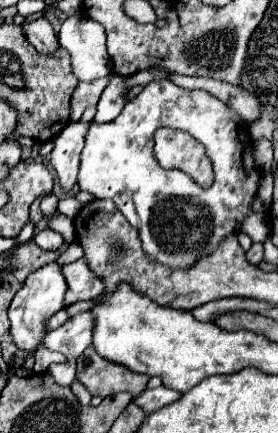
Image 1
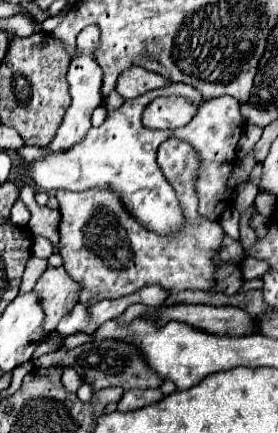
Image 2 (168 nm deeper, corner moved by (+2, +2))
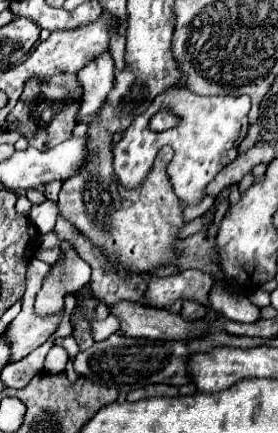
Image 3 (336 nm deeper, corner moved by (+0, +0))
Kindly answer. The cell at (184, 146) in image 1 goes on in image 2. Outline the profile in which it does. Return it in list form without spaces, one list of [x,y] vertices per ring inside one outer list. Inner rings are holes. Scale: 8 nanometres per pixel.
[[[166,140],[158,148],[158,166],[164,174],[164,178],[174,188],[180,208],[184,214],[184,230],[168,236],[160,236],[146,226],[140,226],[136,218],[124,208],[124,204],[118,200],[118,196],[112,190],[100,188],[100,190],[84,190],[84,192],[70,192],[70,190],[56,190],[56,200],[60,204],[60,256],[64,260],[64,268],[68,276],[80,284],[80,304],[92,306],[106,298],[120,298],[126,294],[132,294],[148,284],[160,284],[168,292],[176,294],[182,290],[210,290],[214,286],[214,272],[216,266],[212,262],[212,256],[218,252],[224,230],[216,220],[200,218],[196,212],[196,190],[194,190],[194,178],[196,178],[196,158],[194,150],[182,142],[182,140]]]

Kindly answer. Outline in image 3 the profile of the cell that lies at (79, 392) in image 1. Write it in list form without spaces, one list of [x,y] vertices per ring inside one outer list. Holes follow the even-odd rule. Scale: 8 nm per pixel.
[[[69,335],[65,338],[58,338],[55,340],[54,344],[62,346],[68,352],[72,361],[80,351],[79,346],[77,345],[72,335]]]

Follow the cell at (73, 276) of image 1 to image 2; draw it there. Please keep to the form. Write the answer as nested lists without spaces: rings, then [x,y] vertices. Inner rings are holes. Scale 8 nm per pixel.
[[[48,266],[32,290],[38,294],[40,306],[44,310],[42,324],[44,334],[54,332],[60,318],[70,314],[72,308],[78,304],[80,288],[72,282],[72,278],[68,278],[62,266],[60,268]]]

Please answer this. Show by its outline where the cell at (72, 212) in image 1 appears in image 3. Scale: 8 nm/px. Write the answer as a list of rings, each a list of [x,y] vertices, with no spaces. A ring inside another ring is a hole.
[[[46,200],[40,206],[34,206],[30,210],[30,220],[38,226],[38,230],[42,234],[54,230],[56,218],[58,218],[58,208],[56,208],[56,202],[52,202],[52,200]]]

